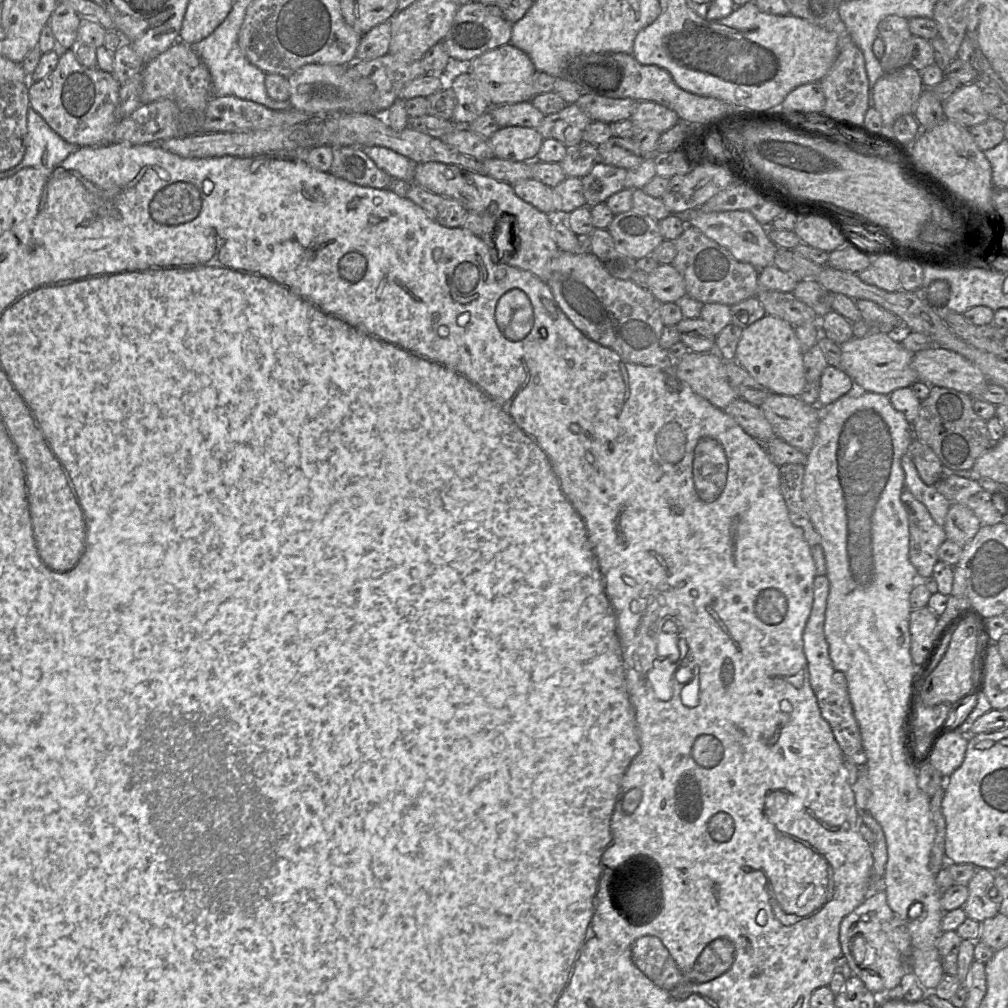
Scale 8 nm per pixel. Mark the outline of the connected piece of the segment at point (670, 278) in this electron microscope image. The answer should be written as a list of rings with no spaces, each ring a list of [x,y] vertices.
[[[660,264],[648,274],[648,290],[661,302],[676,302],[686,295],[682,275],[672,264]]]

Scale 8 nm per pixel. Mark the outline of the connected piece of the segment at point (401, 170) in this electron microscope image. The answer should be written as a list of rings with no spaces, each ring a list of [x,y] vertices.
[[[381,146],[362,148],[363,152],[374,161],[375,165],[392,178],[412,181],[416,163],[409,158]]]

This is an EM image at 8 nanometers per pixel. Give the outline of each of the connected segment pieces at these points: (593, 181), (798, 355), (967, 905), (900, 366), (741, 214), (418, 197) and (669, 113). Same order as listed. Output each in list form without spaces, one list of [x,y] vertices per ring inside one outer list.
[[[598,163],[581,178],[586,206],[591,207],[605,201],[625,188],[627,170],[609,164]]]
[[[770,314],[742,330],[736,349],[736,362],[770,393],[799,396],[806,384],[803,353],[788,321]]]
[[[977,868],[967,884],[968,898],[963,905],[966,916],[982,923],[999,913],[998,892],[994,884],[995,872]]]
[[[869,333],[863,338],[853,337],[840,345],[841,367],[866,392],[890,395],[894,390],[911,387],[919,381],[917,372],[911,368],[914,353],[910,352],[894,335]]]
[[[700,207],[682,215],[686,225],[694,226],[707,237],[726,248],[737,260],[752,264],[757,269],[774,264],[778,246],[771,240],[768,229],[747,210],[704,212]]]
[[[412,183],[406,198],[420,206],[435,222],[446,227],[461,227],[467,210],[455,199],[427,191]]]
[[[639,101],[637,108],[629,118],[639,130],[655,130],[663,133],[675,126],[680,118],[673,110],[650,101]]]

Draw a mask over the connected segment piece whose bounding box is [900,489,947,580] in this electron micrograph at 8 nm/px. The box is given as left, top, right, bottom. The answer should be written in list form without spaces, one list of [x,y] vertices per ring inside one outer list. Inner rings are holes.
[[[904,490],[901,501],[909,523],[909,559],[916,568],[919,580],[933,575],[938,560],[938,549],[947,539],[944,526],[938,525],[927,507],[913,494]]]

